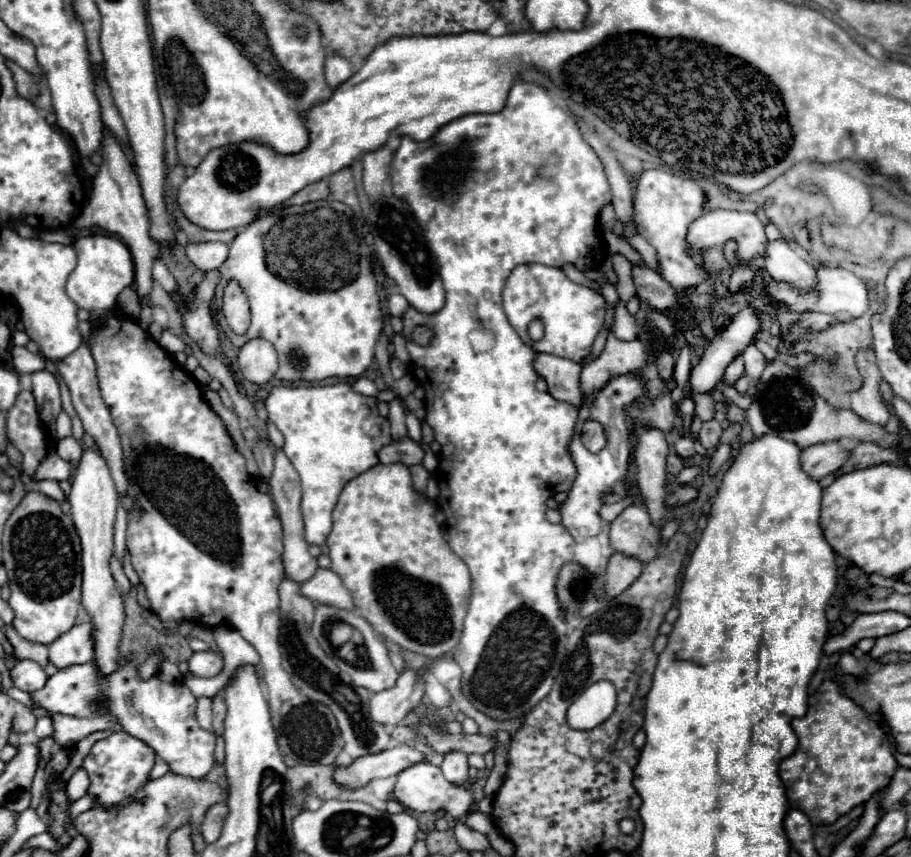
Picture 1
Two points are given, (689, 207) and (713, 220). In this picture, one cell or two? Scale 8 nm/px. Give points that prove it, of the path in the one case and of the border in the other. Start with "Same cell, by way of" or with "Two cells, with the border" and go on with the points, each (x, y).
Two cells, with the border (705, 212), (698, 219), (692, 221), (691, 225), (688, 225), (686, 241), (690, 249), (700, 252), (702, 267), (706, 270), (708, 281), (715, 290)

